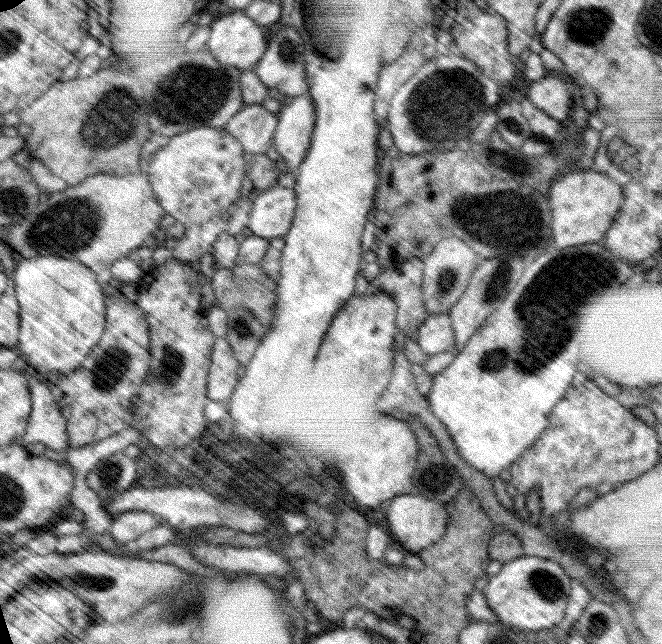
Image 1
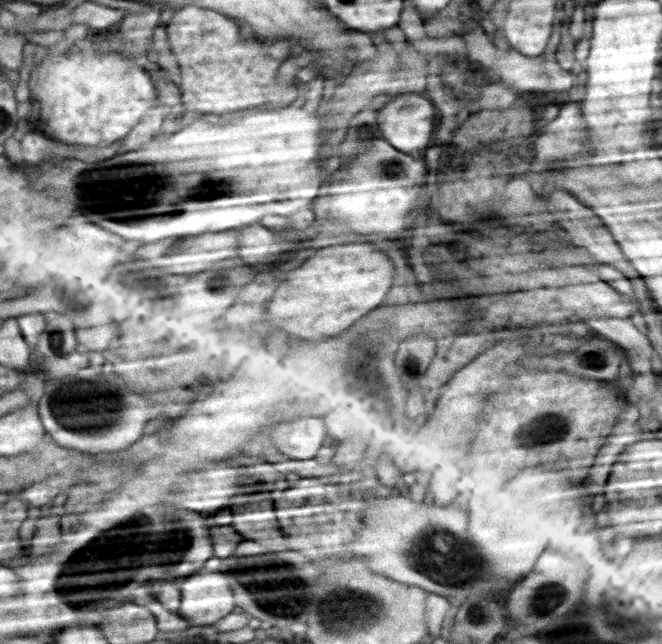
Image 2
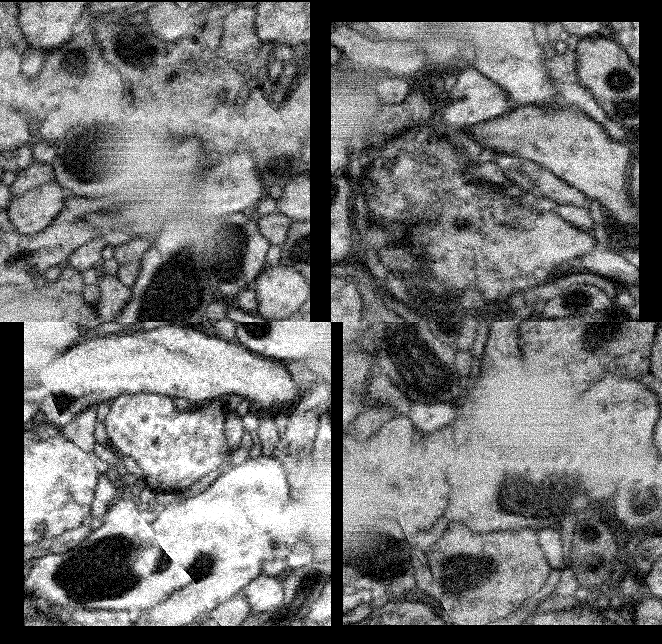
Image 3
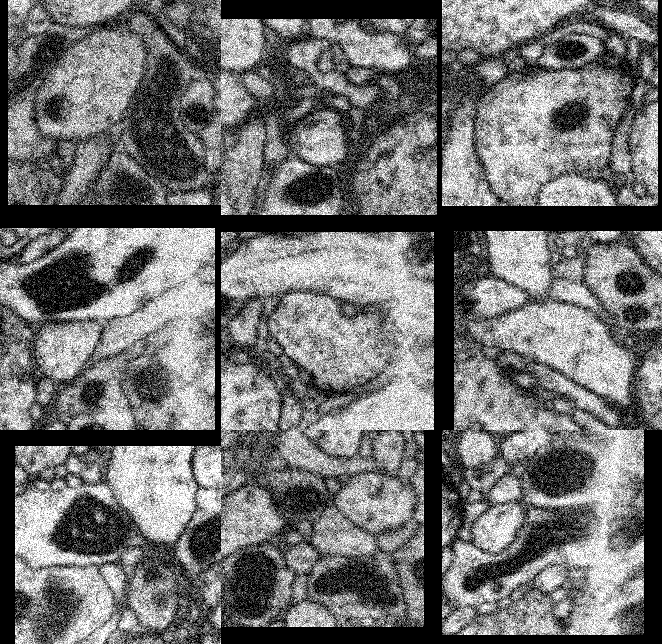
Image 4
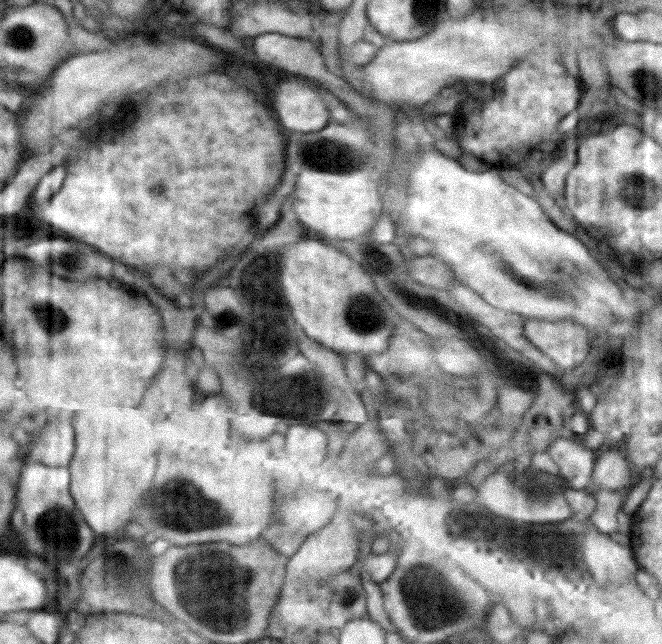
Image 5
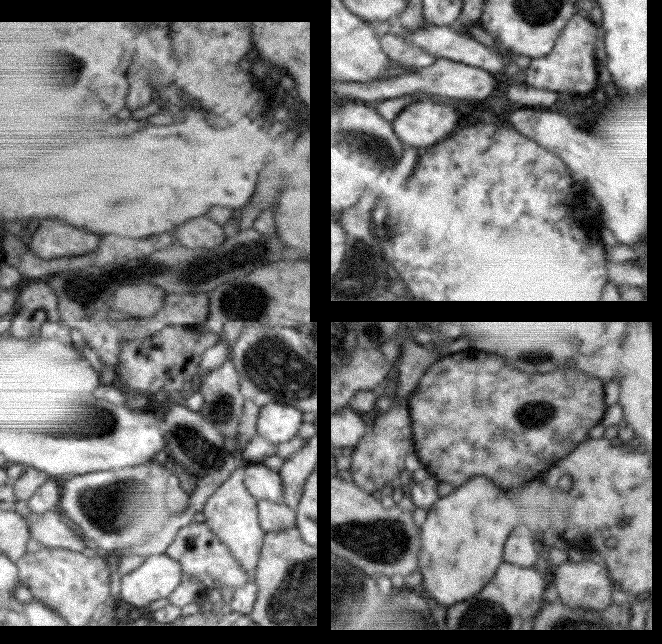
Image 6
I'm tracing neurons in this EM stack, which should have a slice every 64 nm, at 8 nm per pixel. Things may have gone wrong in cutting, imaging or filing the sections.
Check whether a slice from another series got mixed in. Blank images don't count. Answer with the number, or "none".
none

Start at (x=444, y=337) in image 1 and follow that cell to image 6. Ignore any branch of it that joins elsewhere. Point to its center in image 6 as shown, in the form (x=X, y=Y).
(x=201, y=233)

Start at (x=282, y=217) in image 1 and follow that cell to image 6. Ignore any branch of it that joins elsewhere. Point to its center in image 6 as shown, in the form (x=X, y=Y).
(x=276, y=423)

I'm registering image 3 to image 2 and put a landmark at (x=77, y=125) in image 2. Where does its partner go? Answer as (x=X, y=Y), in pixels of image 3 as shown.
(x=39, y=522)

